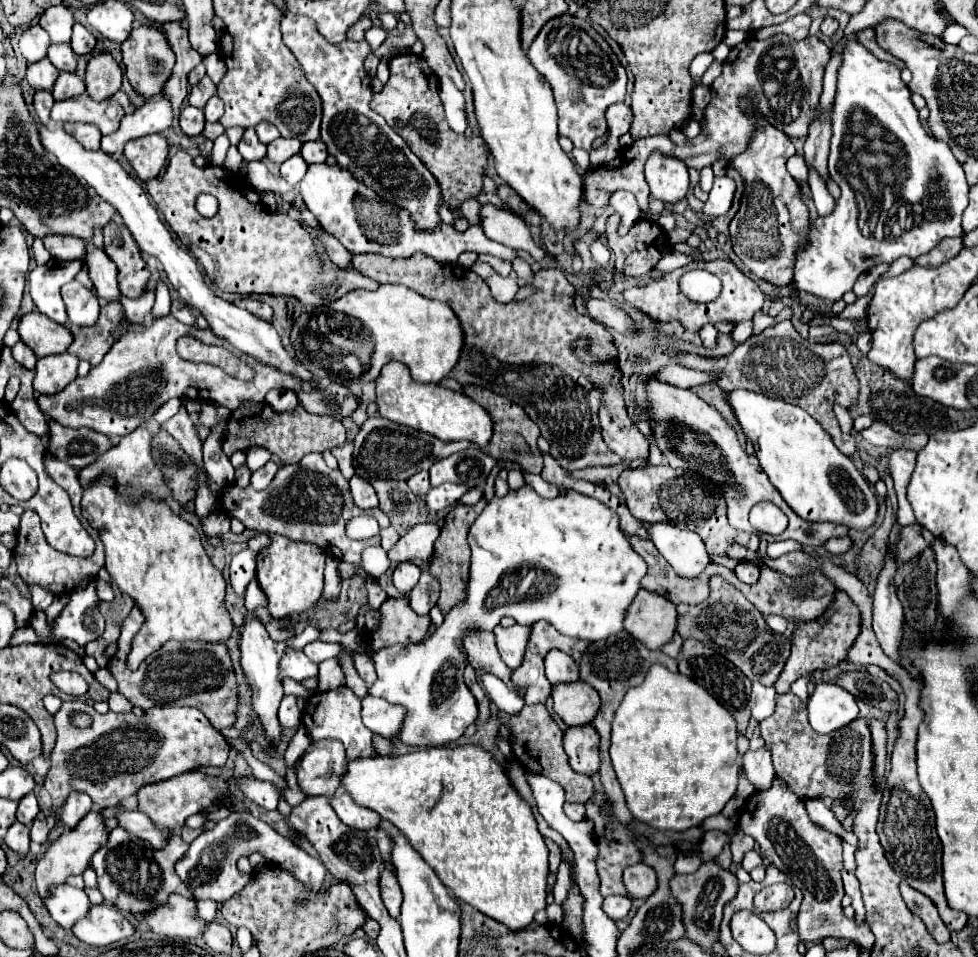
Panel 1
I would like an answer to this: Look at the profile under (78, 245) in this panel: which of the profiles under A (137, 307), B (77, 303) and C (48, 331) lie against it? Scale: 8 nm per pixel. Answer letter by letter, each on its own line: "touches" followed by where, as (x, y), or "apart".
A: apart
B: apart
C: apart

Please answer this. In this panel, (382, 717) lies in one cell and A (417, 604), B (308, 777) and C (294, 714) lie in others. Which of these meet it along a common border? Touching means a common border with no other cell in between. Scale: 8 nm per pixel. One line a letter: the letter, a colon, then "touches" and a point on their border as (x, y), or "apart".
A: apart
B: apart
C: apart

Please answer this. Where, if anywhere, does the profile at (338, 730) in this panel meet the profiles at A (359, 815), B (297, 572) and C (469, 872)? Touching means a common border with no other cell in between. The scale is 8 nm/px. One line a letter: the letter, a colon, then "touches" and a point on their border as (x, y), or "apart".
A: apart
B: apart
C: touches (361, 756)

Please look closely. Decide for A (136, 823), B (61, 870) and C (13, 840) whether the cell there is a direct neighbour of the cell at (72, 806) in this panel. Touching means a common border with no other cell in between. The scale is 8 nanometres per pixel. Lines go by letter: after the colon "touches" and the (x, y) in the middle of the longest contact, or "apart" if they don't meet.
A: apart
B: touches (79, 821)
C: apart

